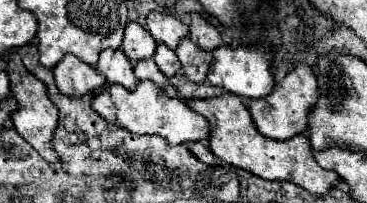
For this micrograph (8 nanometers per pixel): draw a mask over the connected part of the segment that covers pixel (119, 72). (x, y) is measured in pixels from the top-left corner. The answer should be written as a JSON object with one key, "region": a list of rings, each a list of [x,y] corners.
{"region":[[[103,49],[95,69],[107,77],[107,83],[119,83],[129,91],[133,91],[137,85],[133,65],[121,49]]]}

